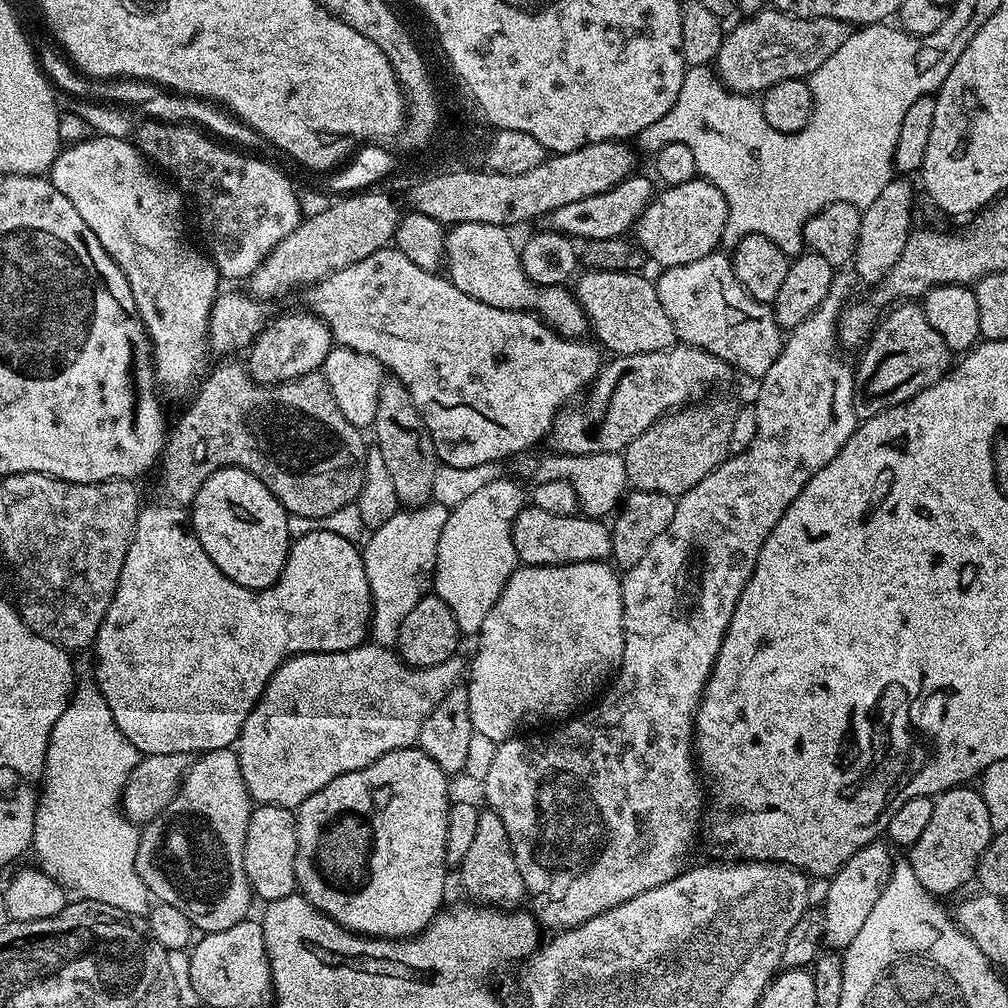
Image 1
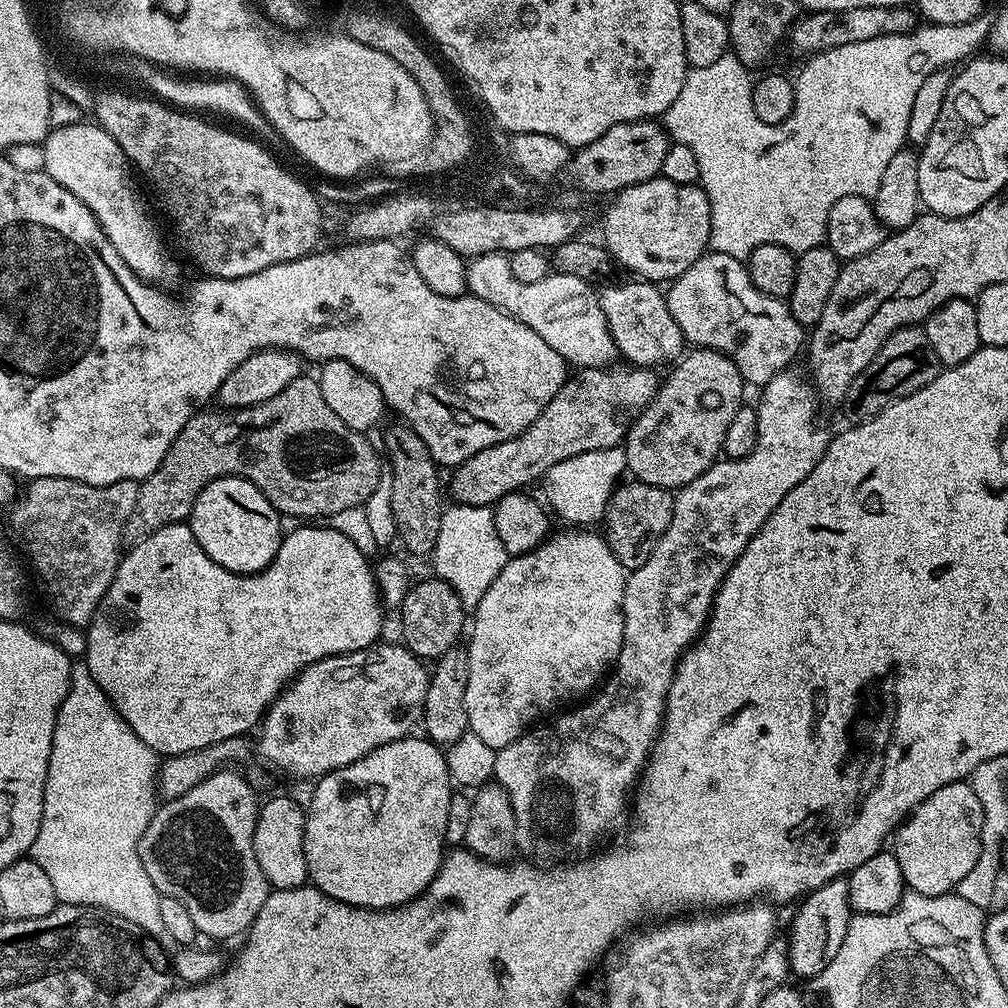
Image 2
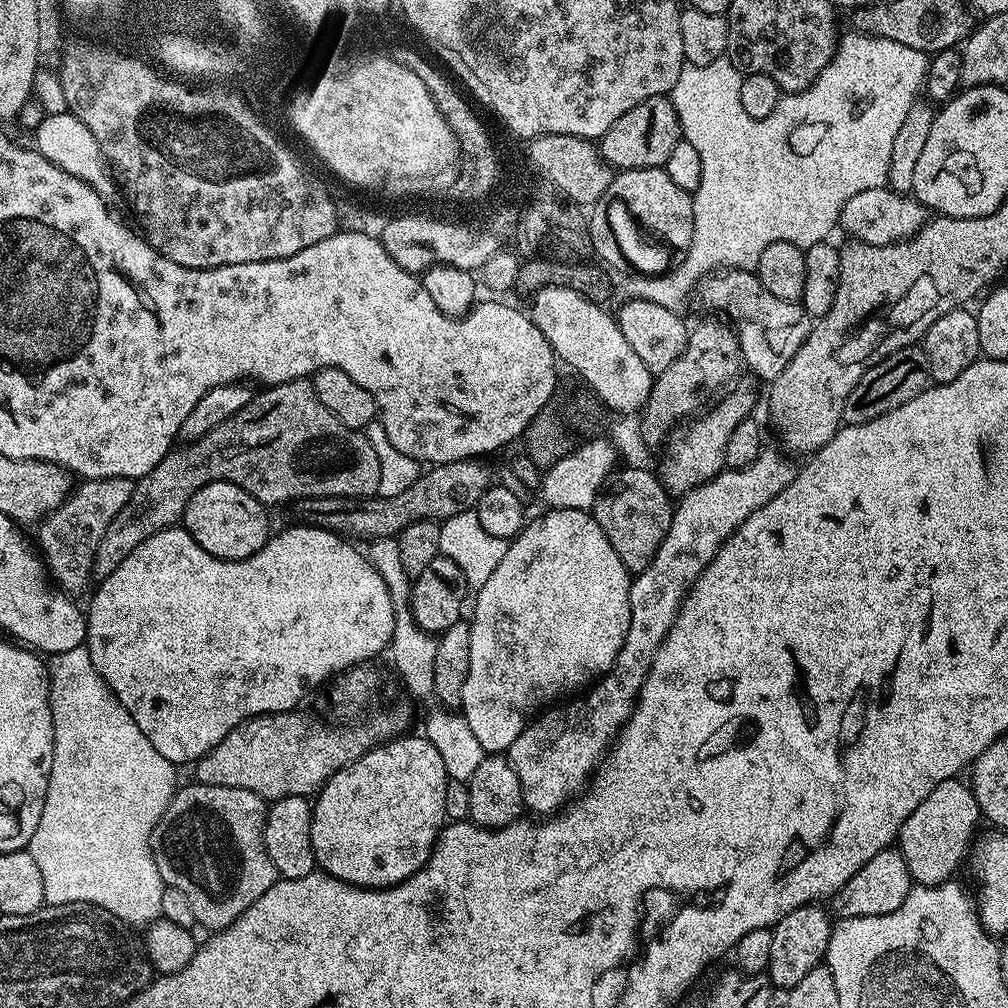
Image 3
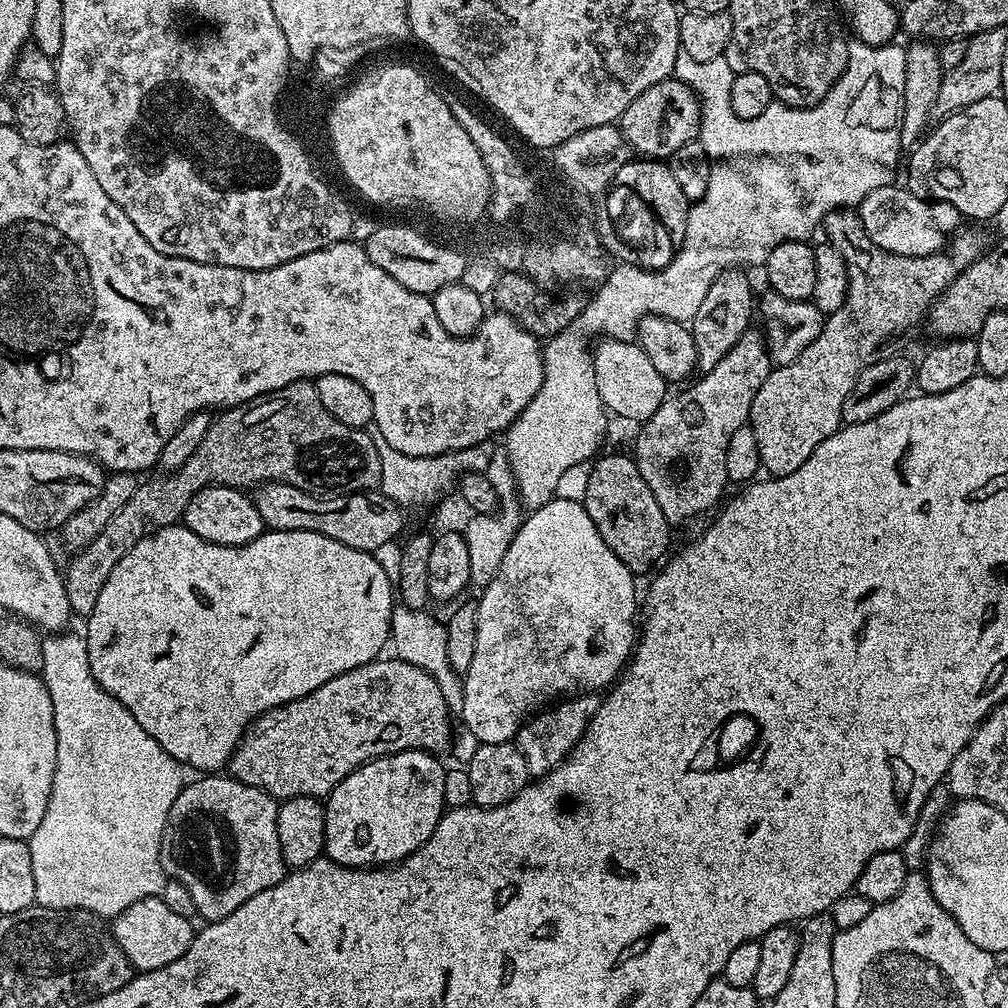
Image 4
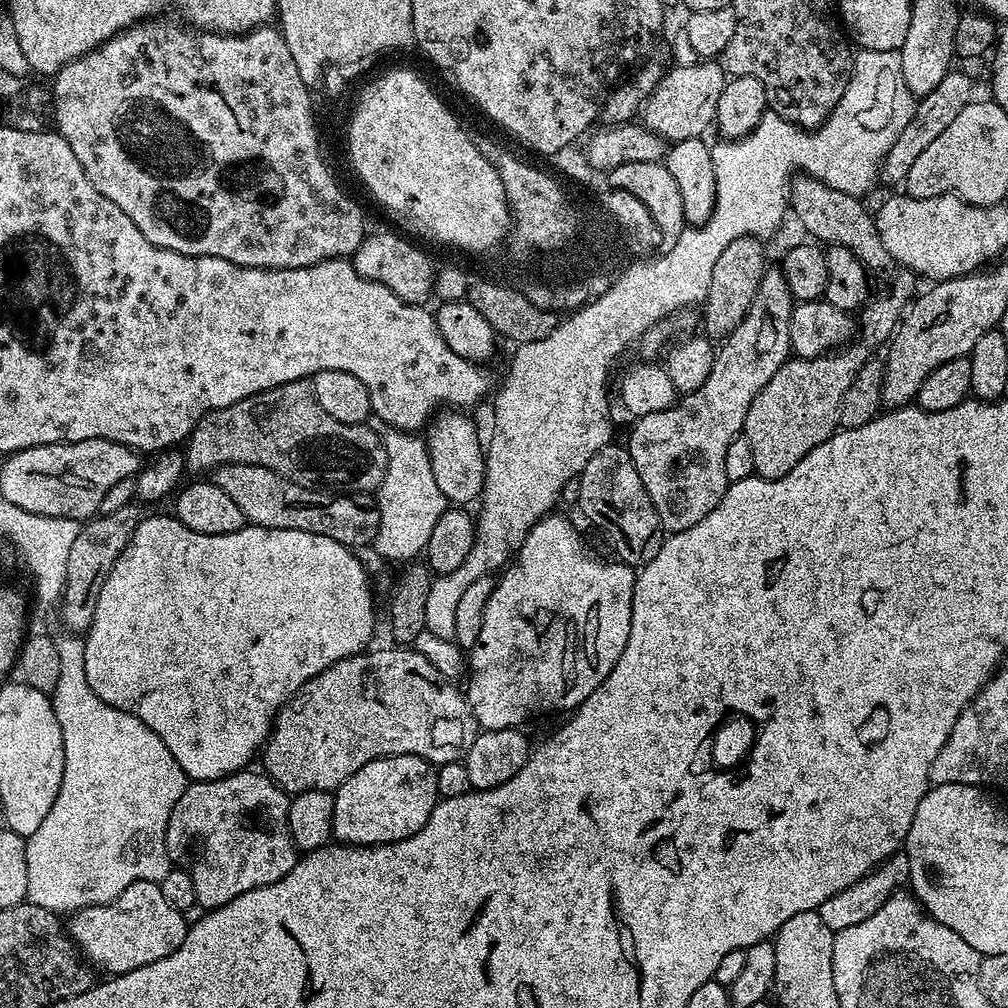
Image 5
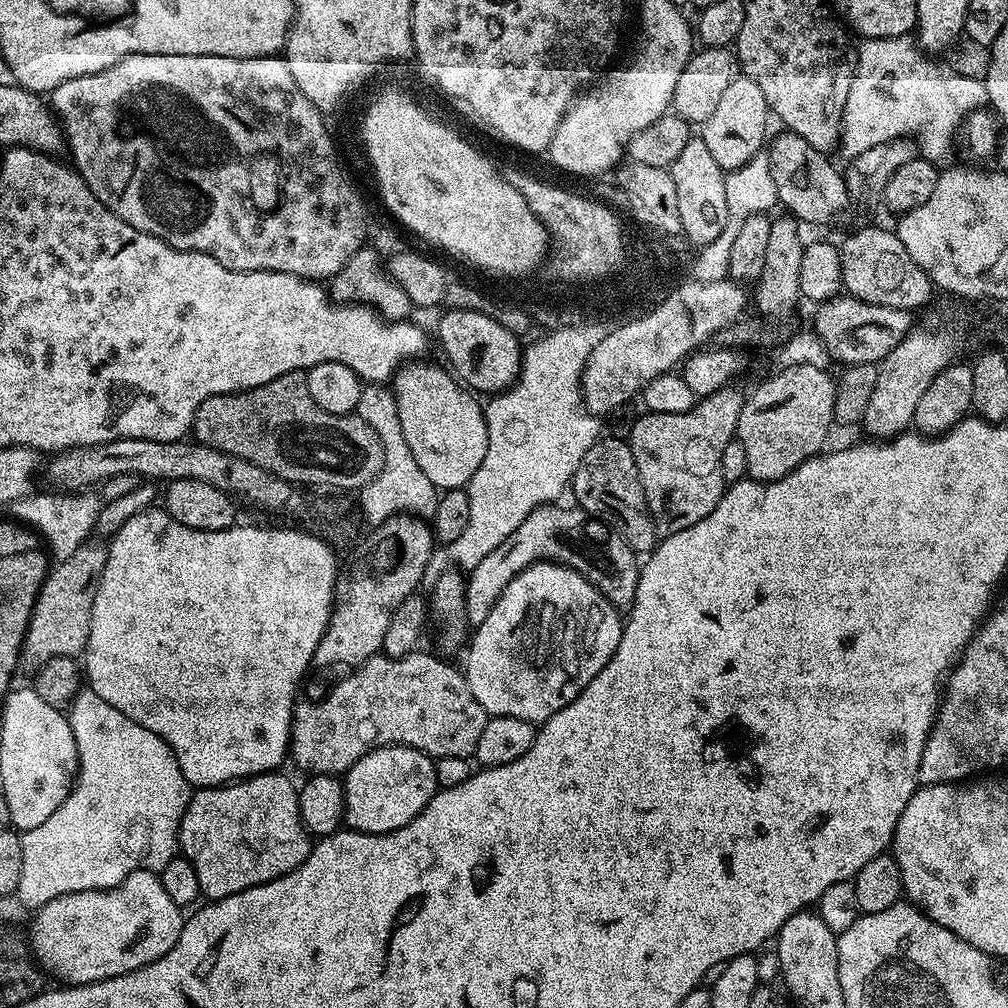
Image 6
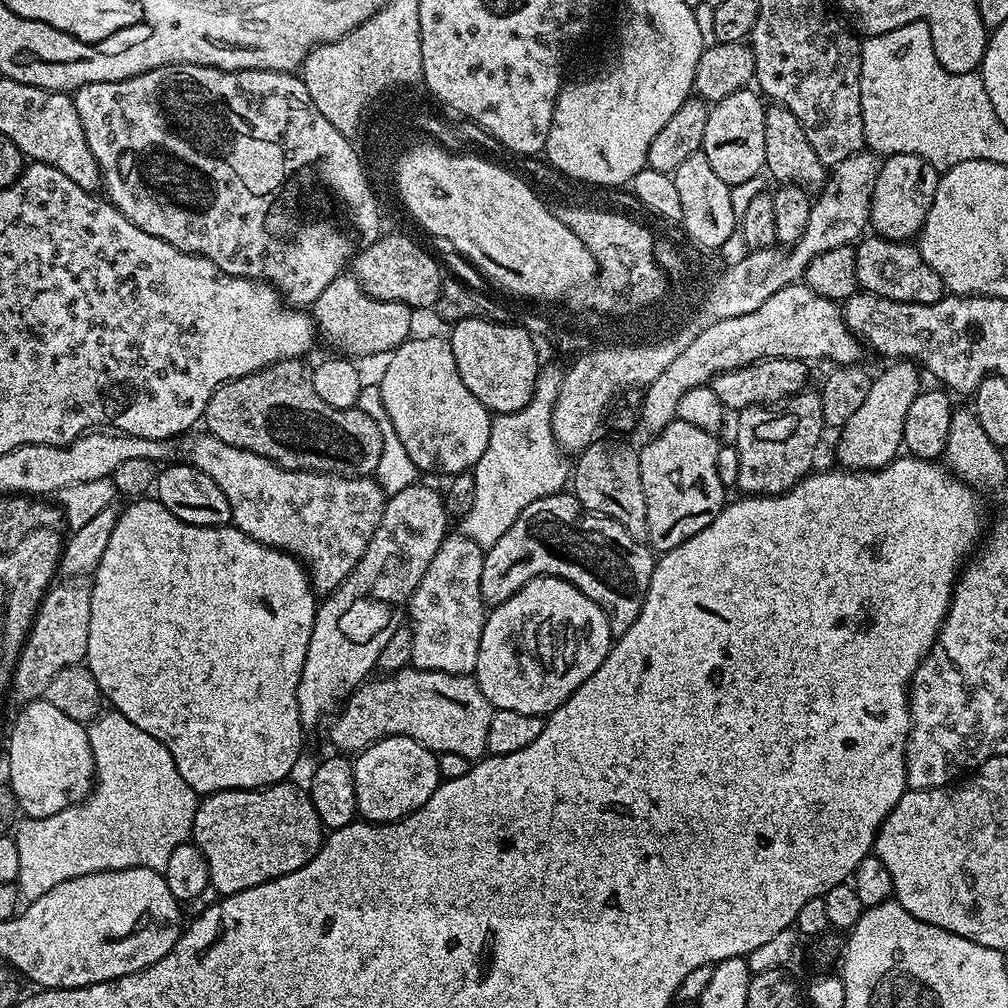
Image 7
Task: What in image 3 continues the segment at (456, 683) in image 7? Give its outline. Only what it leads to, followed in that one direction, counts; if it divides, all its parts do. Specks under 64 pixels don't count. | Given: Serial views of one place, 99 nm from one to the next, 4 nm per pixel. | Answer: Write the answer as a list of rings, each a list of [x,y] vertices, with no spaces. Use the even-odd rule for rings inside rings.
[[[408,704],[382,709],[369,728],[308,728],[304,710],[254,716],[243,720],[238,728],[230,730],[230,734],[218,742],[218,746],[214,746],[214,750],[195,761],[194,780],[206,786],[250,790],[265,802],[291,796],[312,798],[335,772],[350,766],[350,762],[362,758],[362,754],[371,748],[405,735],[411,720],[412,708]]]

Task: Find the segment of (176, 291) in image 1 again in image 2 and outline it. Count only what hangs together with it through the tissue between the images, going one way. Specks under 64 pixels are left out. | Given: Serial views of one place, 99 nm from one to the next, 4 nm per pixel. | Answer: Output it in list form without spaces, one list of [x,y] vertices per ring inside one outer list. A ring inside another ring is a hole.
[[[81,122],[74,126],[52,128],[42,142],[43,148],[43,171],[47,172],[50,178],[54,178],[58,186],[66,186],[66,190],[70,190],[74,198],[81,200],[91,210],[96,221],[102,226],[106,238],[110,238],[110,246],[118,250],[122,262],[126,262],[126,266],[130,266],[141,280],[151,282],[156,286],[168,286],[164,284],[170,283],[175,278],[176,264],[172,261],[171,254],[164,249],[164,240],[160,237],[159,230],[156,229],[156,220],[152,217],[152,212],[148,209],[143,194],[136,189],[136,184],[132,181],[133,173],[130,171],[130,162],[124,157],[122,146],[118,146],[118,142],[114,142],[110,133],[99,124]]]

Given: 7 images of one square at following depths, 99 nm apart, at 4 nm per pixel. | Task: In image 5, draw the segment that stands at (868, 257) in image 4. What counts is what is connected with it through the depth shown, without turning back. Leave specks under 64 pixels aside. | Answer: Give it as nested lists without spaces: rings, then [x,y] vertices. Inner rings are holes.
[[[807,174],[797,175],[790,185],[791,211],[800,215],[805,230],[813,232],[817,241],[825,245],[846,246],[869,269],[884,268],[890,264],[890,257],[882,246],[882,238],[876,229],[873,213],[870,208],[868,212],[864,202],[859,196],[842,194],[842,190],[834,190]],[[907,270],[897,273],[888,296],[869,299],[859,313],[858,340],[860,336],[865,345],[852,342],[812,360],[789,358],[778,374],[774,374],[774,378],[762,386],[758,398],[750,402],[742,434],[750,442],[750,450],[754,453],[755,475],[777,480],[790,474],[790,470],[794,470],[794,466],[798,466],[798,462],[802,462],[802,458],[814,450],[814,446],[822,446],[822,442],[829,440],[837,431],[840,403],[846,390],[850,390],[850,382],[854,382],[858,370],[862,370],[862,366],[870,359],[868,348],[876,348],[879,344],[884,346],[891,341],[913,299],[913,273]]]

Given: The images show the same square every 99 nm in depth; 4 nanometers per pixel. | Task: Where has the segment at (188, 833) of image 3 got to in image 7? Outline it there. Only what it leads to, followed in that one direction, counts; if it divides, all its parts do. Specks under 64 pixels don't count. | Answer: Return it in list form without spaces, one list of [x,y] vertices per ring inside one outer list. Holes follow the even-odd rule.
[[[281,782],[270,784],[267,788],[232,788],[229,792],[205,795],[196,805],[191,839],[204,852],[211,891],[220,896],[233,896],[250,886],[302,870],[302,866],[306,866],[306,862],[310,862],[310,858],[314,858],[324,845],[326,829],[320,823],[311,799],[305,793],[303,796],[292,782]]]

